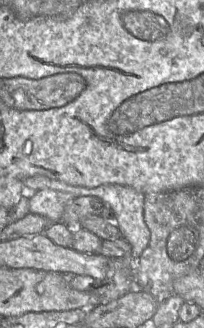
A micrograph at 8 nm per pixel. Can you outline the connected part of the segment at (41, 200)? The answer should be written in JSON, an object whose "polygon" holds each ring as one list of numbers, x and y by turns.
{"polygon":[[25,186,23,196,29,199,29,212,43,216,49,223,60,221,66,205,76,198,68,192,52,189,34,191]]}

